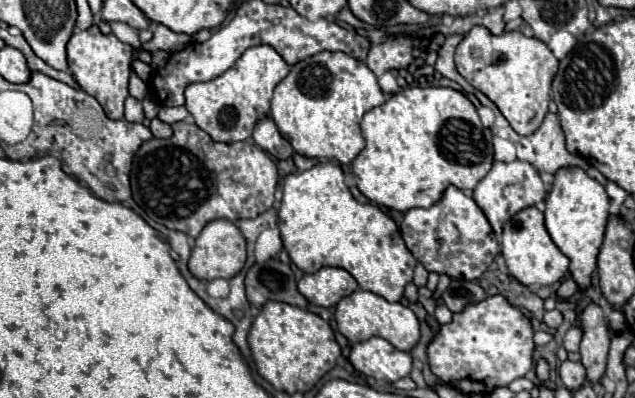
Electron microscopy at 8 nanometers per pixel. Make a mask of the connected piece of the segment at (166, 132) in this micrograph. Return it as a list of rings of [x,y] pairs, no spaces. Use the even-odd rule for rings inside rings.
[[[152,119],[152,123],[150,123],[150,131],[152,131],[152,135],[154,135],[154,137],[166,139],[166,137],[170,137],[170,133],[172,133],[172,127],[170,127],[168,123],[160,121],[160,119]]]

